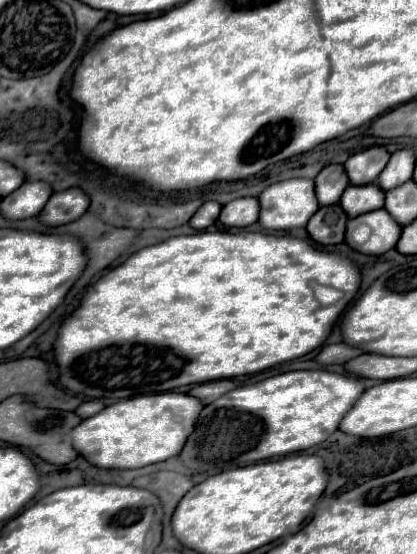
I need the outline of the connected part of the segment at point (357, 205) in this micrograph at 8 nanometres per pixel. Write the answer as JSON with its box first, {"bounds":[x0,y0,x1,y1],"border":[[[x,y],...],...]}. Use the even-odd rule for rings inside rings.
{"bounds":[339,184,385,218],"border":[[[367,184],[367,186],[349,186],[343,192],[343,198],[339,202],[343,210],[347,210],[349,218],[355,218],[359,214],[379,210],[385,204],[385,192],[377,184]]]}

